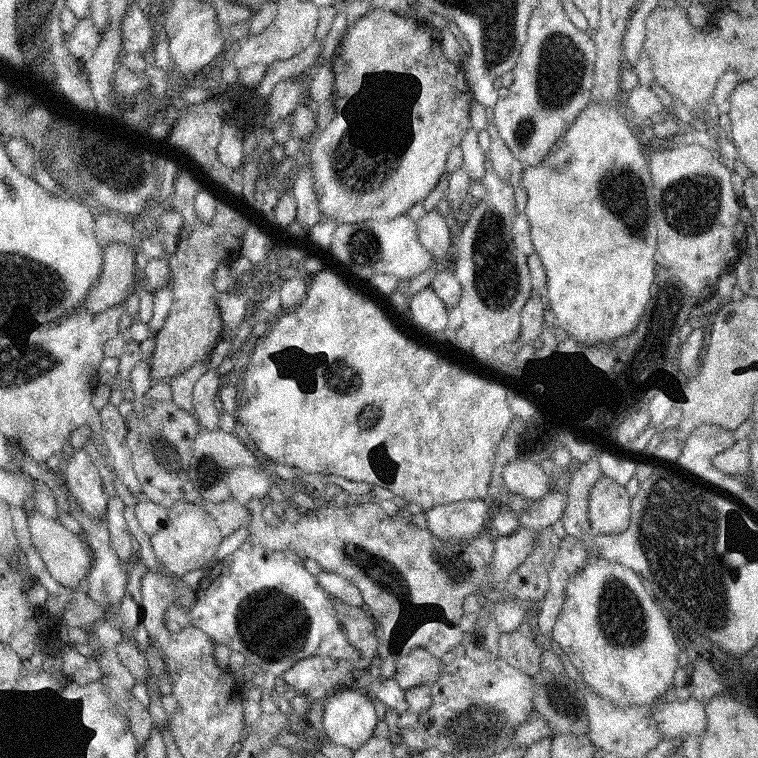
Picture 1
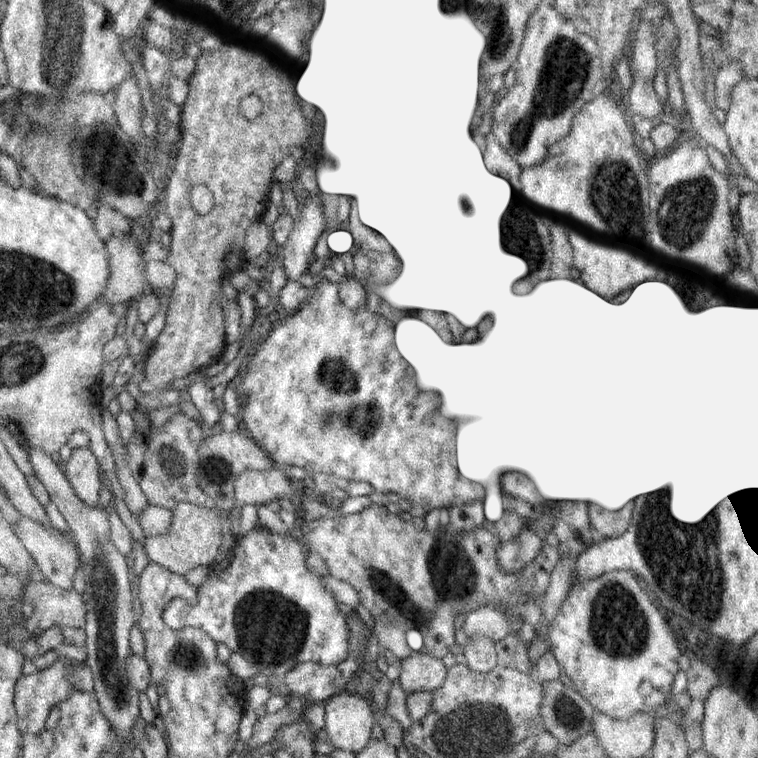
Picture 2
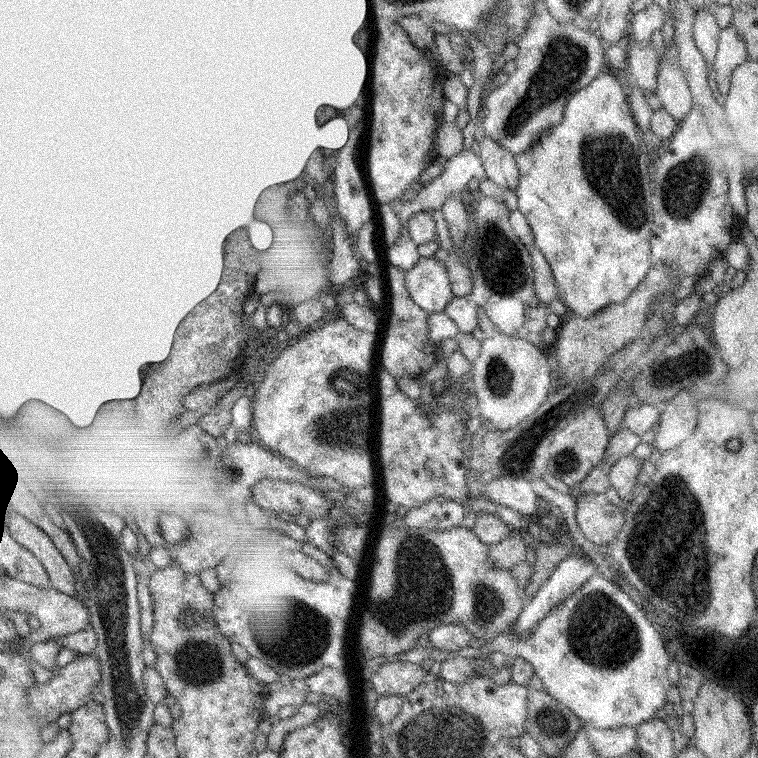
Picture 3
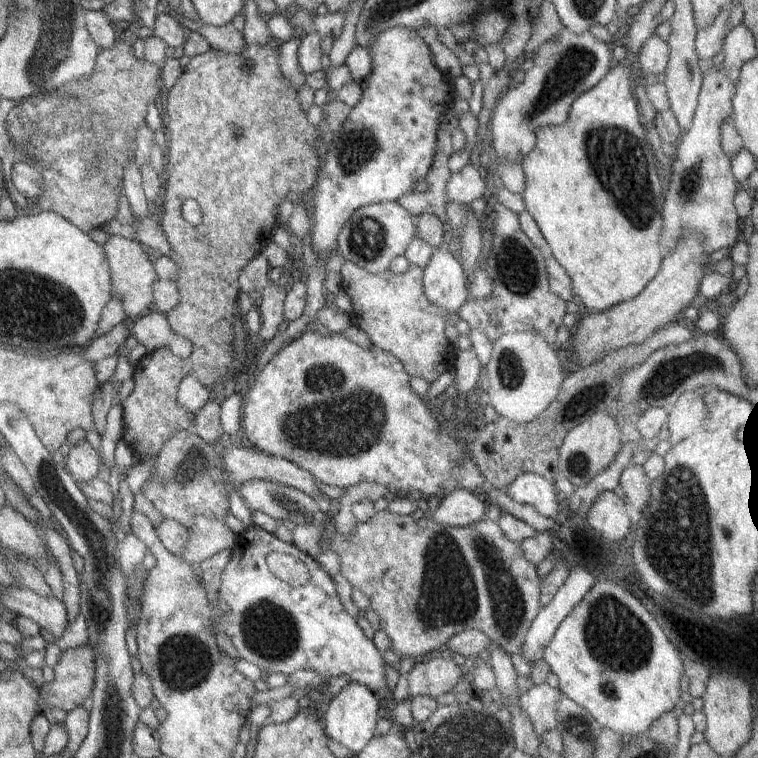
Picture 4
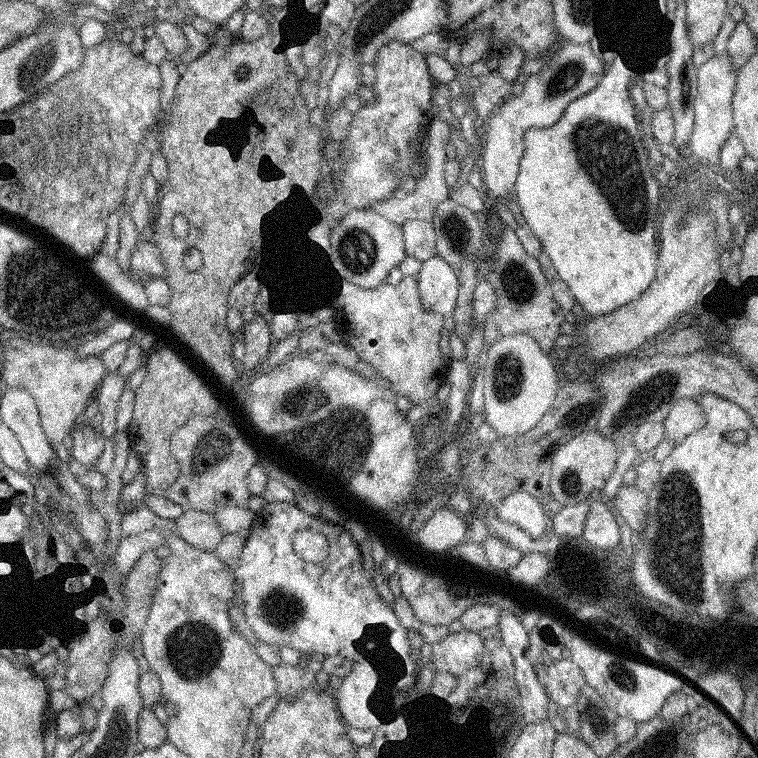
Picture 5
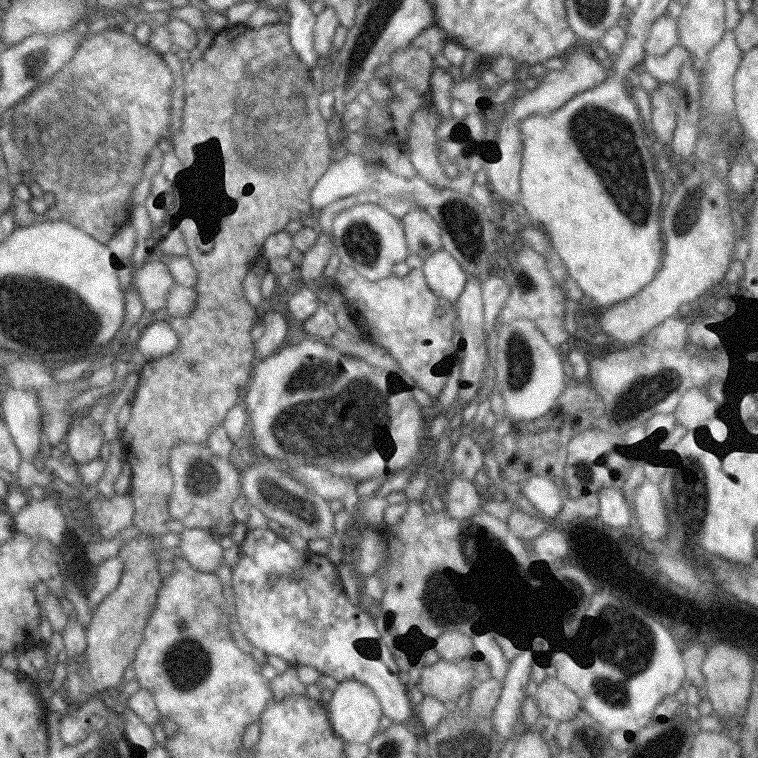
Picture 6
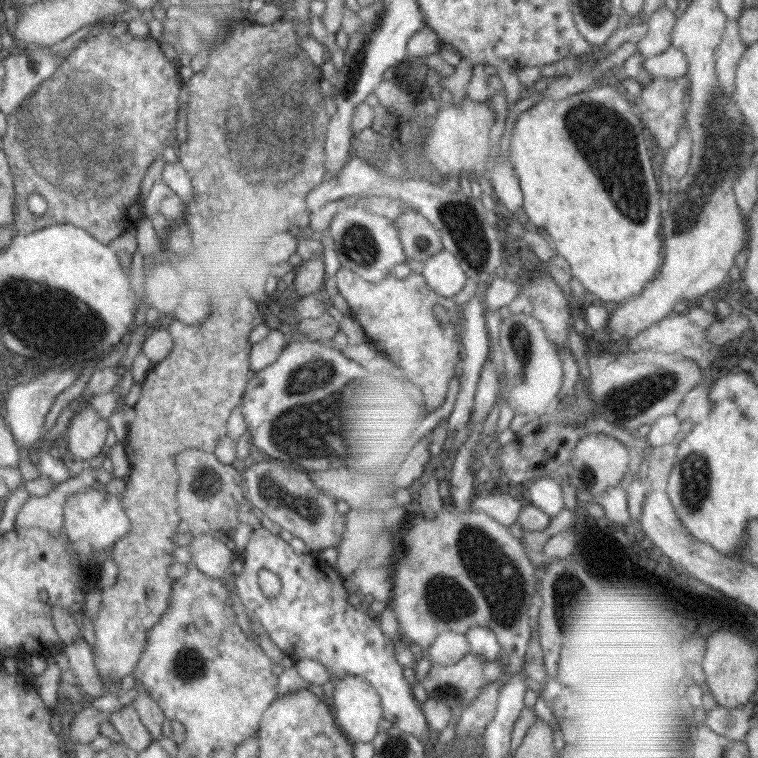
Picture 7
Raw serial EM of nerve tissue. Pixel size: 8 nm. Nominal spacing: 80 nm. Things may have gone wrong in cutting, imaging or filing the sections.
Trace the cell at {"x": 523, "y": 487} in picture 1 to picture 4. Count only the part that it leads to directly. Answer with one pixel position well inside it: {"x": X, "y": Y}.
{"x": 533, "y": 490}

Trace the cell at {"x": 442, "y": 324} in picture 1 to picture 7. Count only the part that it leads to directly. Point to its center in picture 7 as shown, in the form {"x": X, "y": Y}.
{"x": 442, "y": 273}

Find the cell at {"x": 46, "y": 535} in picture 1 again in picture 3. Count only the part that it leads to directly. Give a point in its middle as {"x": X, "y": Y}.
{"x": 33, "y": 539}

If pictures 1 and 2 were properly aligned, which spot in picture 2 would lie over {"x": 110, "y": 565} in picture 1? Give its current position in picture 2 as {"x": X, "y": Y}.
{"x": 108, "y": 566}

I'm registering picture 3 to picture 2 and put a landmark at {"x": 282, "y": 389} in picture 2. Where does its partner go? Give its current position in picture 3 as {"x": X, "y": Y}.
{"x": 294, "y": 401}

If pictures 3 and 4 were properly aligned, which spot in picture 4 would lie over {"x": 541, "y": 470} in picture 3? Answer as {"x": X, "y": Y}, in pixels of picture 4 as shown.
{"x": 553, "y": 470}

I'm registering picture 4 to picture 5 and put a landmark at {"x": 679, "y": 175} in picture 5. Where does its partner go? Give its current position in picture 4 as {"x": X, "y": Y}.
{"x": 682, "y": 170}

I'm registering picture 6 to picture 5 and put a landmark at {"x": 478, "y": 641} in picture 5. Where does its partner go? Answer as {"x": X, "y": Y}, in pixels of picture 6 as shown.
{"x": 460, "y": 667}

